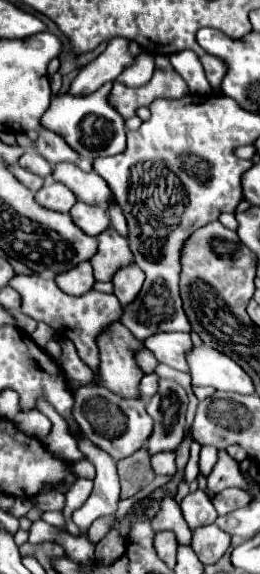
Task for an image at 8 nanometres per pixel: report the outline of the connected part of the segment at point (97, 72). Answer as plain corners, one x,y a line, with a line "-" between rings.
113,38
107,50
77,74
77,78
69,86
69,94
87,96
105,82
113,82
121,74
121,70
133,62
133,56
127,52
127,44
129,42
125,38

